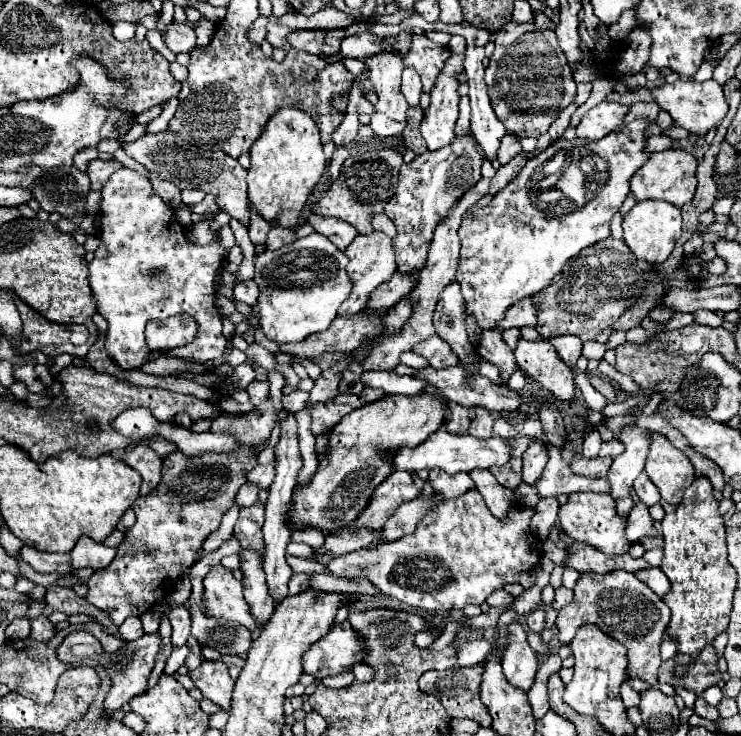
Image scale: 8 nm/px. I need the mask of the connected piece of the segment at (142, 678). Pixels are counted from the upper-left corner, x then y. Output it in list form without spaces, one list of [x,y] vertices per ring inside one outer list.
[[[152,632],[152,634],[144,634],[138,640],[124,642],[122,648],[118,648],[112,654],[100,654],[96,658],[96,662],[104,666],[104,670],[108,672],[108,676],[112,680],[110,692],[108,692],[108,696],[104,700],[104,706],[106,706],[106,714],[108,716],[110,716],[110,712],[114,708],[120,708],[124,702],[128,702],[136,694],[142,694],[142,690],[146,690],[146,682],[148,682],[148,676],[150,676],[150,672],[152,672],[152,668],[156,664],[156,656],[160,654],[160,646],[162,646],[160,632]]]

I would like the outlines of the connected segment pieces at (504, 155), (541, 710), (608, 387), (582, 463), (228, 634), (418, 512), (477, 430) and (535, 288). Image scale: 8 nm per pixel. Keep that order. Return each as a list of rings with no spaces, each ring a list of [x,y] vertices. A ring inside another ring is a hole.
[[[508,136],[502,140],[502,144],[500,144],[500,148],[498,148],[498,162],[500,164],[506,164],[506,162],[510,162],[516,154],[520,154],[522,152],[522,148],[520,148],[520,144],[518,144],[518,140],[510,140]]]
[[[542,662],[540,664],[540,670],[536,672],[536,678],[534,678],[534,684],[530,686],[530,690],[526,692],[528,696],[528,702],[532,706],[532,712],[534,712],[534,718],[542,718],[550,706],[548,706],[548,690],[546,690],[546,684],[548,684],[548,678],[550,674],[558,672],[558,670],[546,670],[544,664],[550,664],[550,662]]]
[[[590,378],[590,382],[592,382],[592,386],[600,392],[600,394],[604,394],[606,396],[606,400],[608,402],[616,402],[616,392],[614,392],[614,386],[608,382],[608,380],[602,380],[602,378]]]
[[[576,454],[570,462],[570,470],[574,474],[586,476],[586,478],[604,478],[608,468],[612,464],[612,458],[584,458],[582,454]]]
[[[230,538],[226,540],[216,552],[208,554],[206,558],[202,558],[196,566],[190,568],[190,580],[192,580],[192,594],[186,602],[188,610],[190,610],[190,618],[192,618],[192,636],[202,644],[202,646],[208,646],[216,652],[226,652],[226,654],[234,654],[234,656],[240,656],[240,658],[246,658],[248,650],[250,650],[250,644],[252,644],[252,634],[246,626],[238,624],[238,622],[232,622],[232,620],[224,620],[224,618],[216,618],[216,616],[208,616],[206,610],[204,610],[204,590],[202,590],[202,580],[204,576],[210,572],[210,562],[220,562],[226,554],[236,554],[240,550],[240,544],[236,538]]]
[[[432,494],[432,496],[426,498],[426,500],[416,498],[416,500],[410,500],[410,502],[406,502],[406,504],[402,504],[402,506],[394,512],[394,516],[390,516],[390,518],[386,520],[378,544],[382,544],[382,542],[394,542],[394,540],[398,540],[398,538],[402,538],[402,536],[406,536],[406,534],[412,534],[414,528],[416,528],[416,524],[422,520],[422,514],[426,514],[426,510],[428,510],[428,508],[432,506],[432,502],[436,502],[436,500],[442,500],[442,498],[438,498],[438,494]]]
[[[478,408],[476,410],[476,418],[474,418],[474,422],[470,424],[470,430],[468,430],[468,434],[470,436],[474,436],[474,438],[478,438],[478,440],[488,440],[488,438],[492,438],[494,434],[492,434],[492,416],[490,416],[490,412],[484,408]]]
[[[636,118],[594,142],[582,138],[554,140],[544,152],[528,160],[522,172],[494,194],[488,206],[464,214],[458,230],[462,248],[456,280],[462,288],[466,308],[478,320],[476,332],[496,328],[502,314],[514,302],[550,286],[552,278],[562,272],[570,258],[610,236],[610,220],[630,194],[628,180],[648,160],[644,146],[650,126],[650,120]],[[556,154],[564,156],[564,170],[552,176],[540,174],[540,166]],[[568,166],[580,166],[582,182],[572,184],[568,180],[566,190],[562,182],[566,182]]]

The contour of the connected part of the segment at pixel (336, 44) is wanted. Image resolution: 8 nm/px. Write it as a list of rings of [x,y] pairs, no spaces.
[[[336,28],[336,30],[324,30],[324,32],[326,32],[326,38],[324,38],[322,52],[328,54],[328,56],[338,54],[340,52],[340,42],[346,36],[346,30],[344,28]]]

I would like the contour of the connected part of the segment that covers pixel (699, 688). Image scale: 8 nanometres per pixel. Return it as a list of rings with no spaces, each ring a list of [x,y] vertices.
[[[708,644],[696,660],[692,660],[690,656],[678,652],[676,658],[670,662],[676,664],[684,664],[686,666],[686,676],[684,678],[674,678],[672,686],[682,686],[690,692],[694,692],[696,696],[700,696],[708,686],[714,686],[722,680],[722,674],[718,670],[718,658],[716,658],[716,650],[712,644]]]

